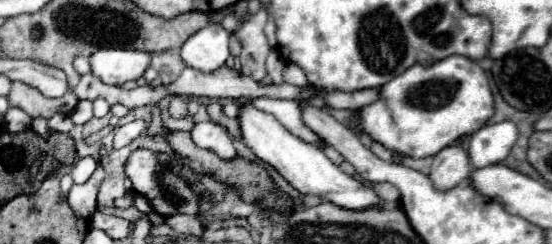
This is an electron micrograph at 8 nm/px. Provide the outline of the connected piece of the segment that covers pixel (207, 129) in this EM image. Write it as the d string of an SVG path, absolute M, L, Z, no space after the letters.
M207 121L207 123L195 125L195 127L191 129L191 137L193 137L193 141L195 141L199 147L209 149L209 151L215 151L219 157L225 157L225 159L237 157L231 135L227 133L225 127L217 125L217 123Z

